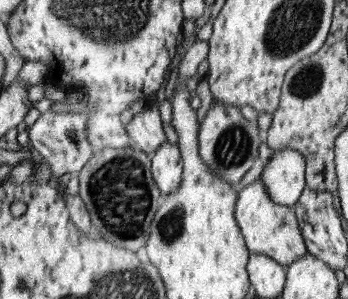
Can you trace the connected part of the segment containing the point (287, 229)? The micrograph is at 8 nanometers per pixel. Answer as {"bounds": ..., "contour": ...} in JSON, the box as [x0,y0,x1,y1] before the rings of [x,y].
{"bounds":[235,180,307,267],"contour":[[[260,180],[243,186],[237,193],[235,218],[251,254],[267,255],[285,267],[306,255],[307,245],[293,206],[274,203]]]}

